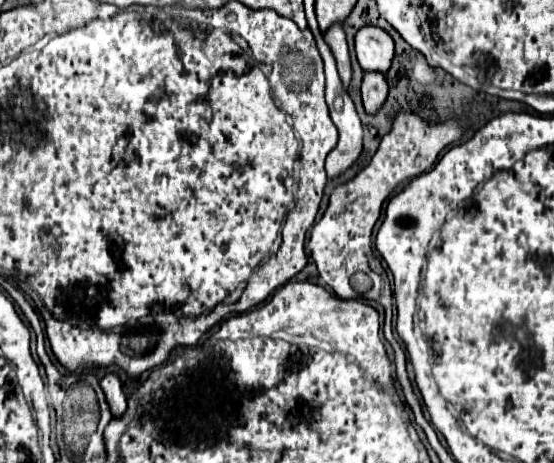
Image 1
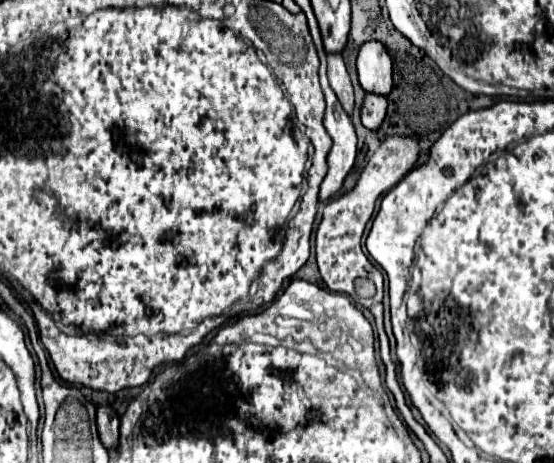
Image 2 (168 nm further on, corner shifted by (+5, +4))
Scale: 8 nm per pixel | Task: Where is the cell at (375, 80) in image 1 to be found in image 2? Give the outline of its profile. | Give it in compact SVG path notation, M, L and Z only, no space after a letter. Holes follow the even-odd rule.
M366 95L362 105L362 125L370 131L378 131L384 117L386 117L386 97Z

